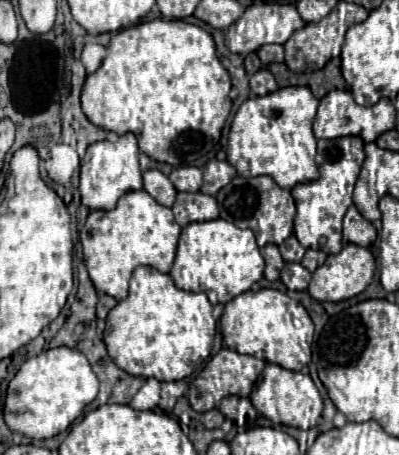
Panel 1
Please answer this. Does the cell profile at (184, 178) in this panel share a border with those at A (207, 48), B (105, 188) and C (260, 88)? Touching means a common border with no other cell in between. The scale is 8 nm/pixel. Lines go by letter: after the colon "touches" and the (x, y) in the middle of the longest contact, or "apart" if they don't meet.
A: touches (183, 165)
B: apart
C: apart

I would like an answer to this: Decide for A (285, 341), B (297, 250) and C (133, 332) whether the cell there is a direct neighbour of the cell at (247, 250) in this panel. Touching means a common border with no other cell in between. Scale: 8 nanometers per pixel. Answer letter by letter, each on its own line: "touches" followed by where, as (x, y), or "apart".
A: touches (238, 295)
B: apart
C: touches (191, 291)

